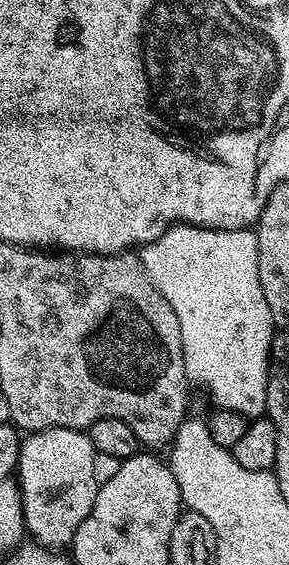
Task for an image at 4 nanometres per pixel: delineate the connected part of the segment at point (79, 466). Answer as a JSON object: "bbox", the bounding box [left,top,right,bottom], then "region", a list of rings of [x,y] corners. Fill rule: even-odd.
{"bbox":[16,428,100,548],"region":[[[48,428],[22,438],[16,481],[22,489],[26,533],[33,541],[51,548],[66,548],[73,543],[76,528],[92,512],[100,485],[92,473],[95,453],[89,433],[80,430]]]}

